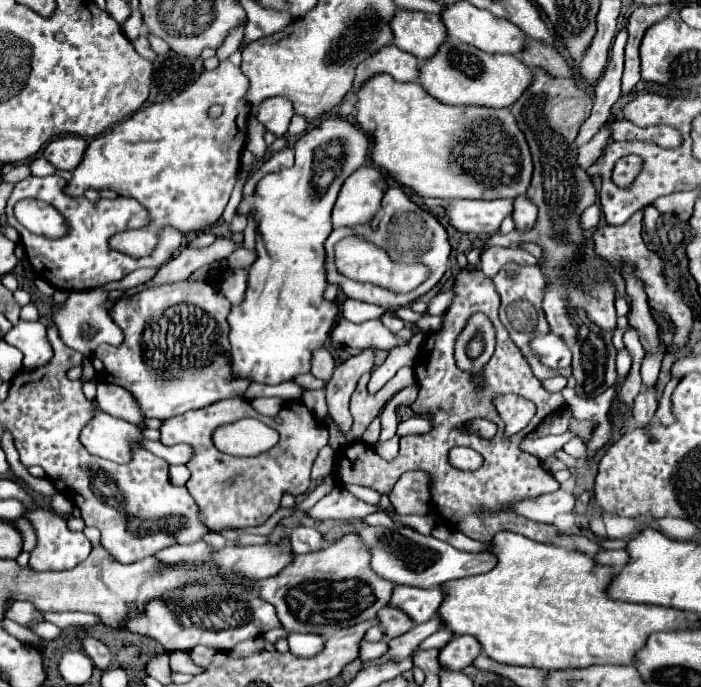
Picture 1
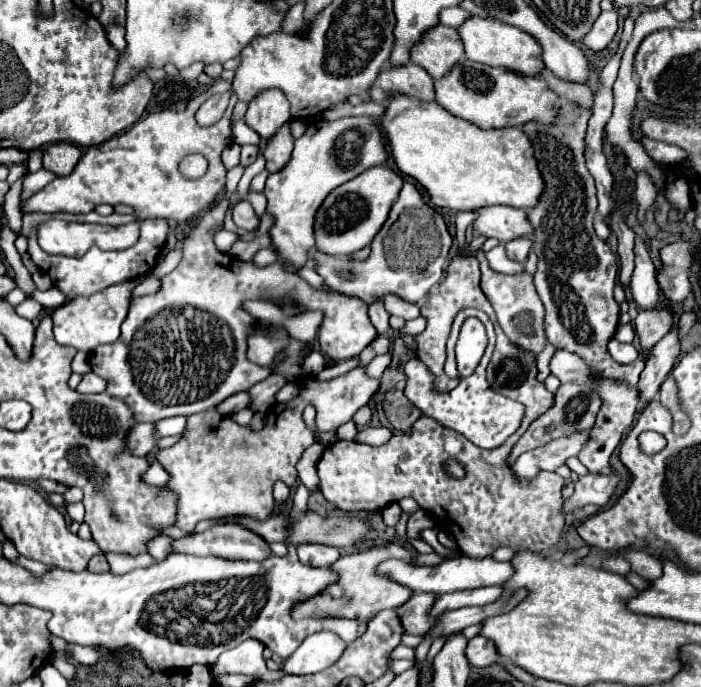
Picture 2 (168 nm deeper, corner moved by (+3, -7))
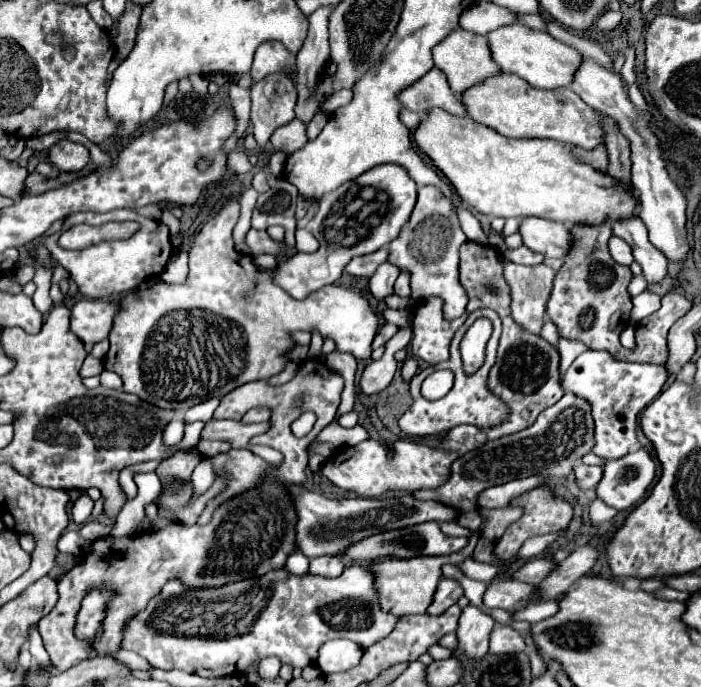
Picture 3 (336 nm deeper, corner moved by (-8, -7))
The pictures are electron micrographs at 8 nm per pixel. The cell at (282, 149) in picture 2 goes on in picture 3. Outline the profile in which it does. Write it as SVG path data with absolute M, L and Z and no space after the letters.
M293 119L291 123L279 127L271 137L273 149L281 151L285 155L299 151L299 147L303 147L307 141L309 141L307 139L307 123L303 123L299 119Z

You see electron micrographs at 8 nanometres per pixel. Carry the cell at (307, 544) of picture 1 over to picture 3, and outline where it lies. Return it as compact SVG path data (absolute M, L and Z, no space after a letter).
M323 555L311 559L309 573L323 575L323 577L337 577L343 573L343 569L345 569L345 559L341 555Z

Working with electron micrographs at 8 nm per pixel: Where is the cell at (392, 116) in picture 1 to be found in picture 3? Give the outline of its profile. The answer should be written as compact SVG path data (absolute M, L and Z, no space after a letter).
M431 109L419 121L413 131L413 141L433 165L449 179L463 203L477 209L479 213L493 217L543 217L561 223L601 223L605 217L611 221L619 217L631 217L635 211L635 197L629 189L619 185L607 173L595 171L589 165L577 163L563 143L553 139L509 139L497 131L475 123L471 117L455 117L443 109Z

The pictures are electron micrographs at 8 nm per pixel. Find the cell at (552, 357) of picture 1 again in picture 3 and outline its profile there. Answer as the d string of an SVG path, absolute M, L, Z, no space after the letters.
M607 351L581 353L565 373L563 389L587 399L593 407L595 419L595 447L593 453L605 461L621 459L639 447L637 427L641 411L661 393L667 381L667 369L663 365L647 363L623 363L613 359Z

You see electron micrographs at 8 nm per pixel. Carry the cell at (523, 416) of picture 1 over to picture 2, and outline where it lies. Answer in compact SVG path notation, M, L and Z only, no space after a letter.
M462 309L456 319L454 319L454 325L452 325L452 331L450 331L450 337L448 337L448 359L446 359L446 367L444 367L444 373L448 377L458 377L458 369L456 369L456 357L454 357L454 345L456 345L456 339L458 339L458 331L460 331L460 325L466 317L470 315L476 315L476 317L482 317L482 323L486 325L486 333L488 333L488 347L486 347L486 353L480 361L480 365L476 367L476 371L462 379L460 385L452 391L446 391L446 393L440 393L436 391L436 387L432 385L434 383L434 375L430 373L428 367L424 367L424 363L420 363L418 359L412 359L406 363L406 377L408 377L408 383L406 383L406 389L404 389L404 395L422 411L422 415L426 417L432 417L436 419L440 425L448 427L448 429L454 429L456 433L464 435L466 439L470 439L474 445L478 447L484 447L484 449L492 449L492 447L498 447L502 445L518 427L520 427L520 417L524 415L524 405L504 397L504 395L498 395L490 389L488 381L486 381L486 365L492 357L492 349L494 349L494 325L492 321L488 319L488 315L484 311L478 311L478 309Z

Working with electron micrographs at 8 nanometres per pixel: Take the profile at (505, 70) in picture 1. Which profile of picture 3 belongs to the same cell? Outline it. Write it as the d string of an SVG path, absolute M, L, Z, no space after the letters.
M497 73L495 77L489 77L487 81L463 91L461 101L467 105L467 115L473 121L507 137L545 137L579 145L583 149L593 149L599 141L603 141L601 123L595 109L591 109L569 87L543 91L527 85L527 81L515 77L513 73Z

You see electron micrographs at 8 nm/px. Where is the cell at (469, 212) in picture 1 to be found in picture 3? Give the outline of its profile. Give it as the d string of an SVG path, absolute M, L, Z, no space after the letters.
M523 217L521 225L519 225L519 235L523 237L523 245L529 247L531 251L537 251L545 257L565 257L569 245L571 245L571 233L567 229L567 223L555 223L555 221L547 221L541 217Z

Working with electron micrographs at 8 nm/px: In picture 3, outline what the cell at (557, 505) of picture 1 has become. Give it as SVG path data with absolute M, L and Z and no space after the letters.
M637 449L623 459L607 461L595 493L617 511L631 509L655 479L655 467L657 459L647 449Z

